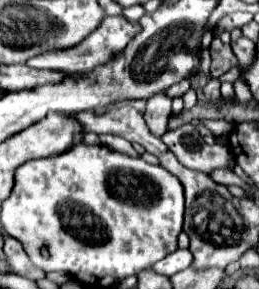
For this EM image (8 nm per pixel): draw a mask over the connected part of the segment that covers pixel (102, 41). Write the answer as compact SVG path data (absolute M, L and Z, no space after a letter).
M123 16L103 18L101 26L97 30L93 30L93 34L89 34L89 38L85 38L85 42L79 42L77 46L71 46L71 50L47 50L45 54L37 54L37 56L27 60L27 66L37 68L37 70L57 70L57 72L65 72L65 74L87 74L95 66L109 62L115 56L115 52L123 50L127 46L127 42L139 30L141 28L137 24L127 22Z

